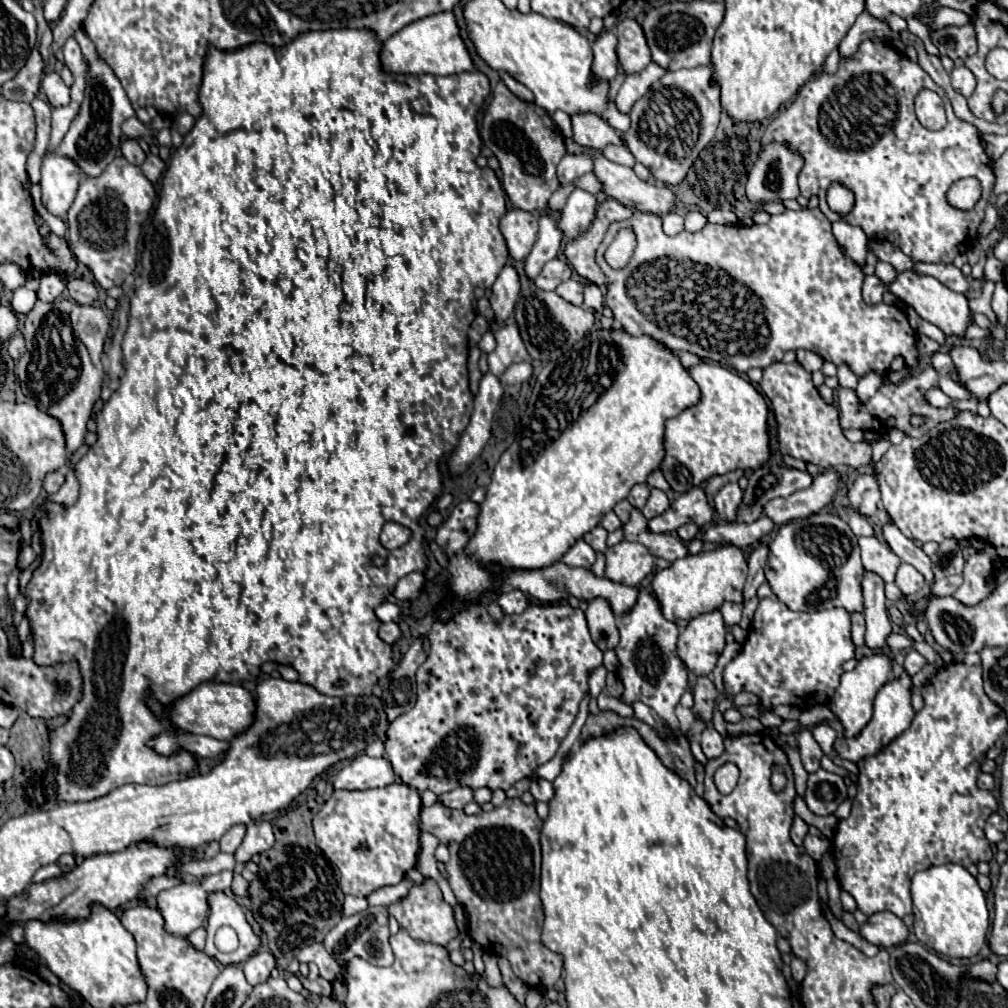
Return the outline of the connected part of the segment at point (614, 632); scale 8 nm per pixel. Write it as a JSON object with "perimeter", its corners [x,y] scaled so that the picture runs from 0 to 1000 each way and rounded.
{"perimeter":[[[597,592],[585,594],[585,598],[581,602],[581,616],[583,616],[583,624],[585,624],[589,638],[597,646],[611,644],[611,640],[615,638],[615,630],[613,630],[613,622],[611,622],[611,612],[601,594],[597,594]]]}

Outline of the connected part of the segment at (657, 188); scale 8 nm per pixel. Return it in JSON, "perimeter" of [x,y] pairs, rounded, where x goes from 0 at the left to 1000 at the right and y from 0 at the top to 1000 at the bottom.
{"perimeter":[[[595,150],[583,152],[589,156],[589,172],[603,195],[637,211],[659,213],[671,207],[671,191],[665,186],[635,180],[625,166],[603,160]]]}

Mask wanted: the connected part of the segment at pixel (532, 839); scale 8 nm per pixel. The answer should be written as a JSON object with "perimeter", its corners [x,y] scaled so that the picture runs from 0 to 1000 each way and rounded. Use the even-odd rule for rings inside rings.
{"perimeter":[[[502,793],[496,801],[488,803],[486,807],[480,807],[480,805],[478,805],[476,809],[460,809],[458,805],[448,805],[448,803],[444,803],[444,801],[437,801],[437,797],[433,797],[433,799],[429,799],[429,801],[419,801],[419,805],[417,805],[417,814],[419,814],[417,822],[429,826],[431,830],[435,830],[437,836],[440,836],[440,838],[444,840],[444,844],[446,844],[446,854],[442,856],[442,862],[444,862],[444,868],[446,868],[444,876],[446,876],[446,880],[448,880],[448,884],[450,884],[454,896],[460,898],[462,904],[466,906],[466,930],[468,930],[482,945],[500,947],[500,949],[506,953],[508,963],[512,965],[512,969],[518,971],[524,979],[530,979],[530,981],[548,979],[548,977],[556,971],[556,965],[558,965],[558,951],[556,951],[556,947],[544,943],[544,941],[536,936],[536,920],[538,920],[540,908],[538,908],[536,890],[534,890],[534,884],[536,884],[536,834],[534,834],[532,830],[536,828],[536,816],[538,816],[538,813],[532,809],[530,799],[518,799],[516,793]]]}

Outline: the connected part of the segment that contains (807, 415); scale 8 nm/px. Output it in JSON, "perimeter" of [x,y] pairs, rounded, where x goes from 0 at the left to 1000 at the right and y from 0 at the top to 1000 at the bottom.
{"perimeter":[[[772,358],[760,364],[754,386],[764,398],[772,424],[772,447],[776,451],[796,455],[798,459],[808,459],[813,465],[831,463],[831,459],[843,463],[859,463],[863,459],[865,443],[861,439],[843,439],[837,434],[831,422],[831,406],[817,398],[806,380],[806,372],[792,358]]]}

